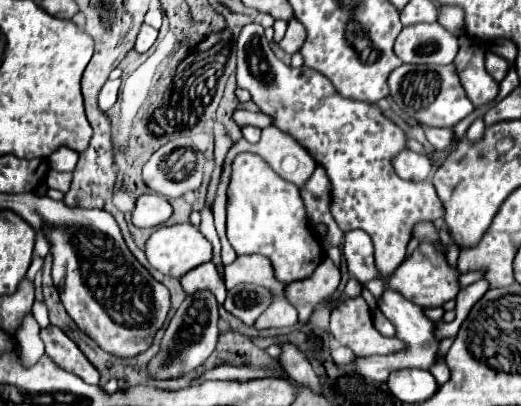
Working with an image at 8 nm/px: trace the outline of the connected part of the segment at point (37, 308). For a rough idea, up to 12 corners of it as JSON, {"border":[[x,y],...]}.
{"border":[[43,301],[33,303],[33,317],[41,329],[49,325]]}

